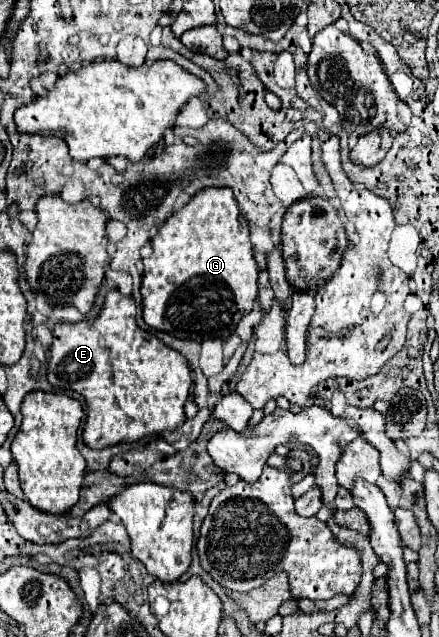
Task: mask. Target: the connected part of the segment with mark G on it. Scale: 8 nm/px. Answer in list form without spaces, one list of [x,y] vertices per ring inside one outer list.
[[[204,188],[196,192],[188,204],[174,212],[160,232],[150,240],[152,254],[144,258],[142,274],[142,316],[144,322],[156,330],[168,332],[176,338],[208,340],[228,338],[244,314],[252,310],[258,294],[258,264],[254,260],[248,224],[240,218],[240,208],[230,188]]]

